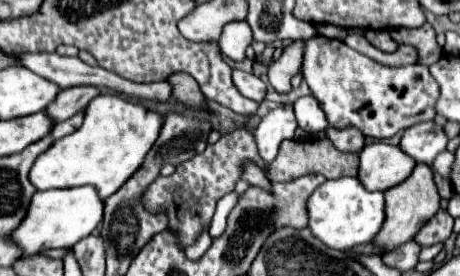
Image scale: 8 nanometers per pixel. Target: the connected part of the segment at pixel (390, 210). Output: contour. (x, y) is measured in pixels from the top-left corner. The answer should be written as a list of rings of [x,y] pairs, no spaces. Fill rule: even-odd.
[[[416,164],[410,178],[398,186],[386,190],[384,198],[386,198],[386,218],[384,218],[380,232],[372,240],[372,244],[376,244],[378,248],[384,248],[384,252],[390,252],[390,250],[398,248],[400,244],[412,240],[416,236],[416,232],[420,230],[420,226],[426,220],[430,220],[440,208],[440,196],[438,196],[436,184],[432,180],[432,168],[426,164]]]

